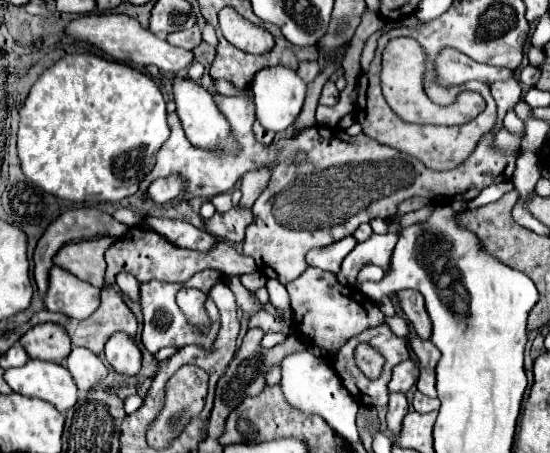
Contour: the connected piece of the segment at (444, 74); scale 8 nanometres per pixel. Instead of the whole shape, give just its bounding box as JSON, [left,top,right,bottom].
[436,48,510,84]

